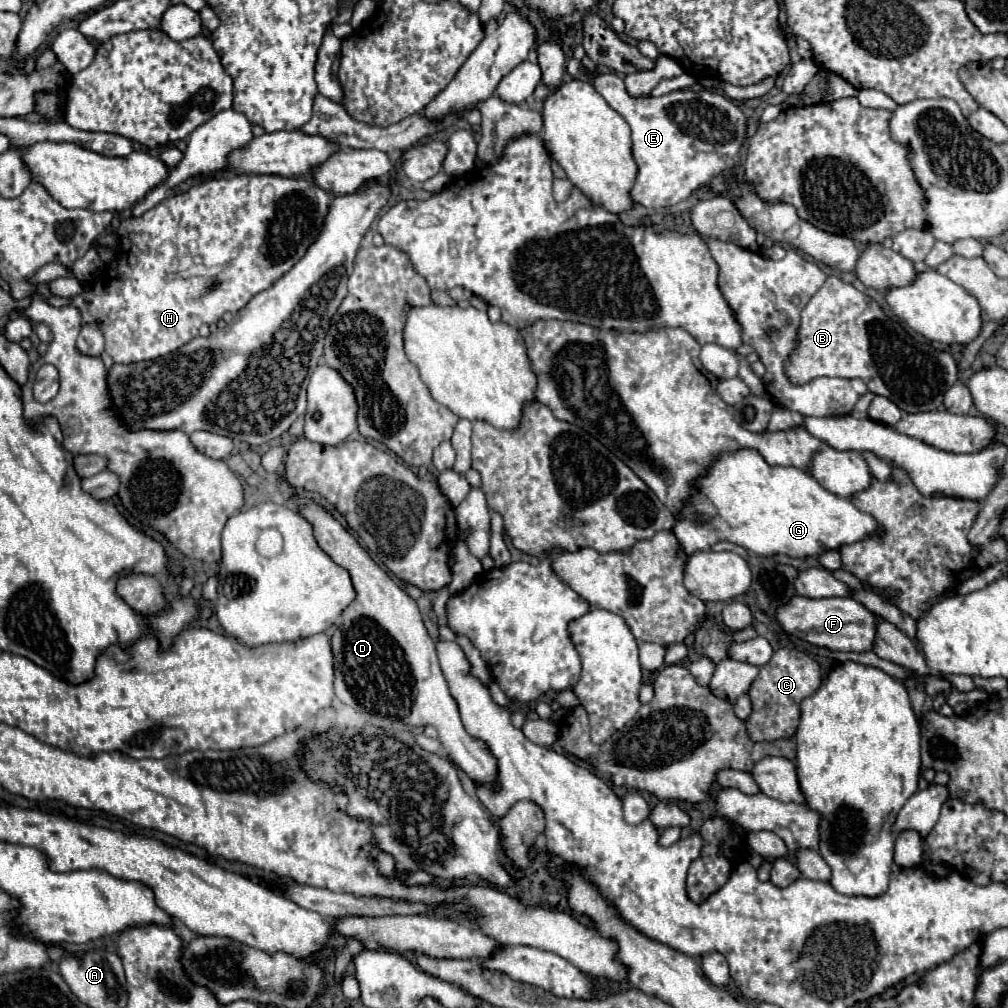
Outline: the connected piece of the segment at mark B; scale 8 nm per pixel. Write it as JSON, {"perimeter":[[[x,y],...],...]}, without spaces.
{"perimeter":[[[829,276],[827,280],[825,280],[825,284],[817,290],[817,294],[809,300],[809,304],[805,306],[805,310],[801,312],[801,326],[799,326],[799,336],[797,336],[797,348],[795,348],[795,352],[791,354],[791,358],[789,358],[789,362],[787,362],[787,366],[785,366],[785,372],[787,372],[787,376],[789,376],[789,380],[793,382],[793,384],[803,384],[803,382],[809,382],[809,380],[813,380],[813,378],[819,378],[819,376],[839,376],[839,378],[861,378],[865,384],[867,384],[867,388],[873,392],[873,394],[879,394],[879,396],[885,396],[885,398],[889,398],[891,402],[895,402],[903,412],[929,412],[929,410],[939,410],[941,408],[941,404],[943,404],[943,394],[957,382],[957,364],[955,364],[955,358],[951,356],[951,352],[947,352],[947,350],[935,350],[935,348],[931,348],[929,344],[921,344],[921,342],[917,342],[913,336],[909,336],[907,332],[905,332],[905,328],[901,326],[901,324],[897,324],[897,322],[893,322],[891,318],[887,318],[885,316],[885,312],[877,306],[877,302],[875,300],[871,300],[869,296],[865,296],[863,292],[859,292],[855,286],[851,286],[851,284],[847,284],[847,282],[843,282],[843,280],[839,280],[839,278],[835,278],[835,276]]]}

